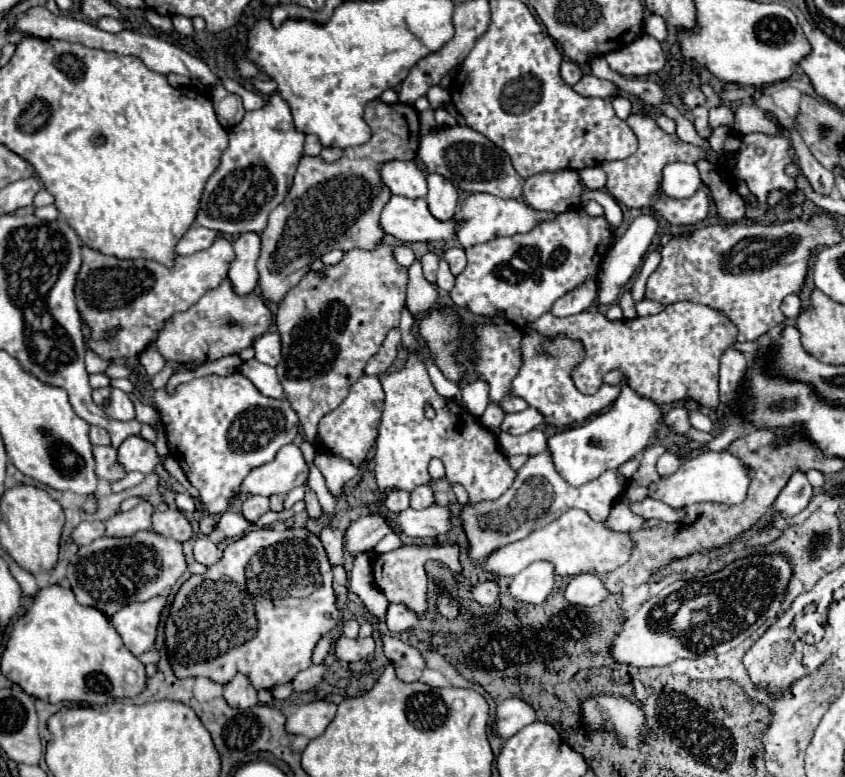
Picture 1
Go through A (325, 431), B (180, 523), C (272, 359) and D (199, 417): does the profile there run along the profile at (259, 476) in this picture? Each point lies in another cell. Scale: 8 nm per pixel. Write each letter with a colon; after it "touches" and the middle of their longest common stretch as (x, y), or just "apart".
A: apart
B: apart
C: apart
D: touches (261, 465)

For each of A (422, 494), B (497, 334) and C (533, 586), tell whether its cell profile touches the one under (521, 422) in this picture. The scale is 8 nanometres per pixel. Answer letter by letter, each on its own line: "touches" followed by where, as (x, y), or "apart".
A: apart
B: touches (517, 411)
C: apart

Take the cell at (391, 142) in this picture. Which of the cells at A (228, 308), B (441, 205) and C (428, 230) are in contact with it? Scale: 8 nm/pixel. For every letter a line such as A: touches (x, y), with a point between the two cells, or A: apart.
A: touches (265, 300)
B: apart
C: touches (379, 216)

